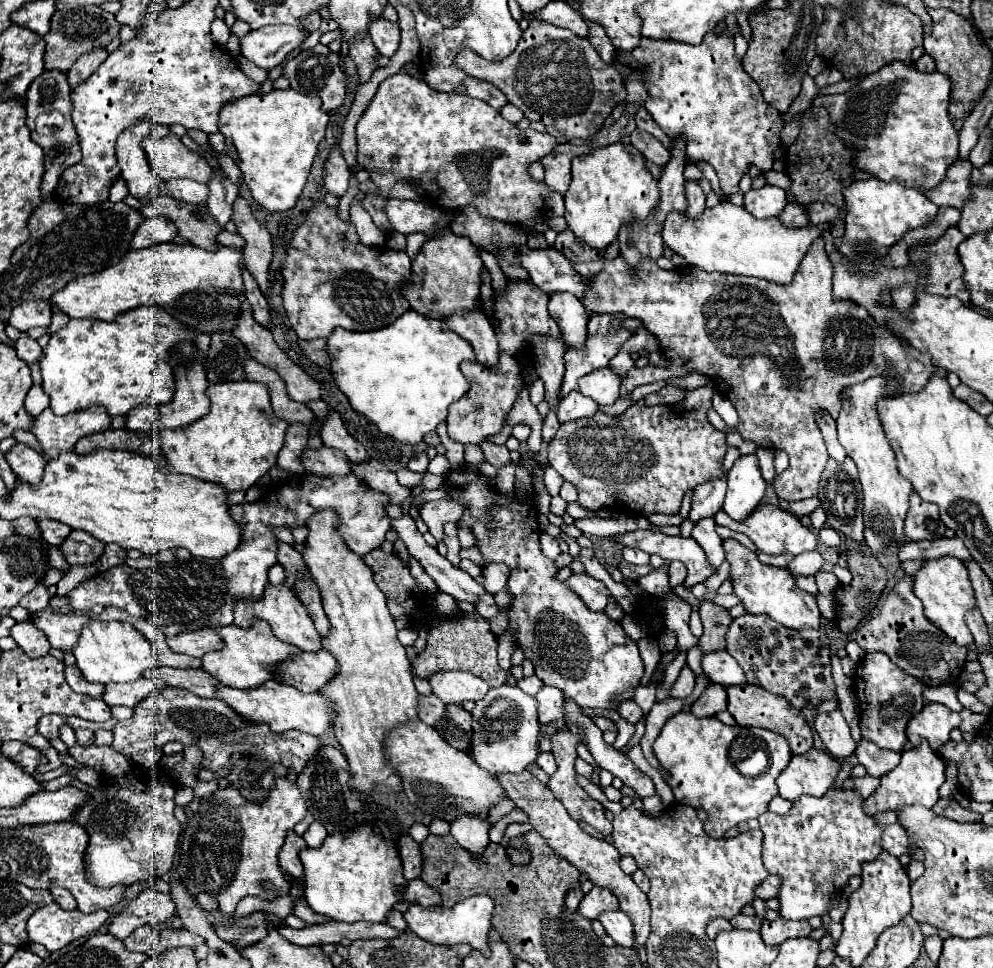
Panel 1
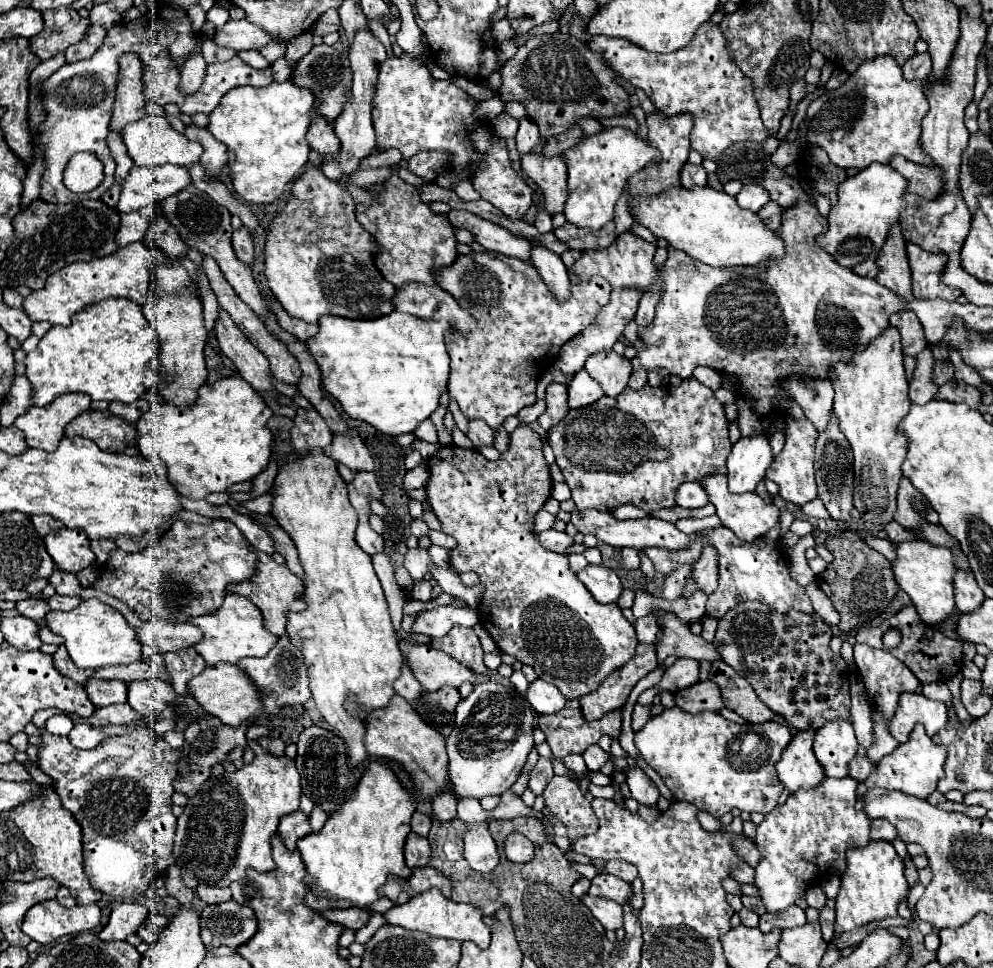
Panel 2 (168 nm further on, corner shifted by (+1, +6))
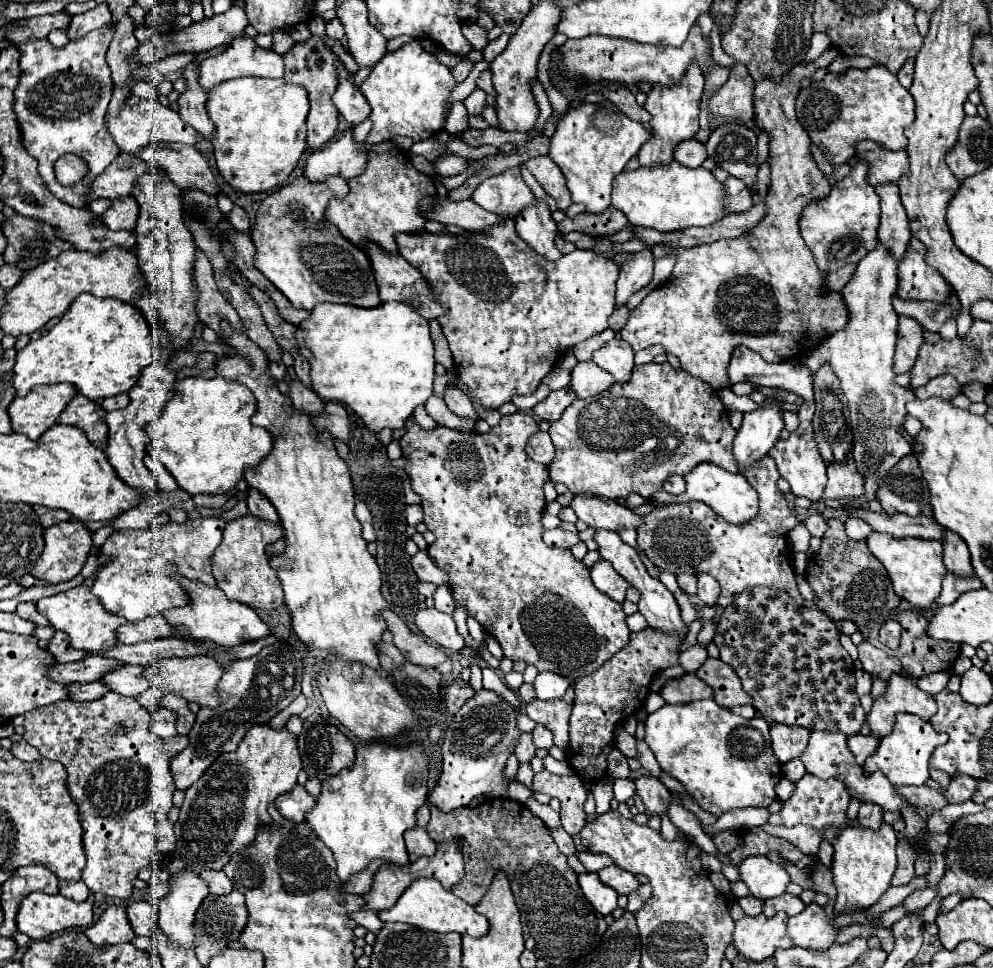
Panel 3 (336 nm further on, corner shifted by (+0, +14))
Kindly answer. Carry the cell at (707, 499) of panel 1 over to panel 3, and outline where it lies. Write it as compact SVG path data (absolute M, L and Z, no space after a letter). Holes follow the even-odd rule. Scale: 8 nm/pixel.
M671 476L671 478L667 478L667 482L663 482L663 490L667 490L669 494L681 494L685 490L683 476Z

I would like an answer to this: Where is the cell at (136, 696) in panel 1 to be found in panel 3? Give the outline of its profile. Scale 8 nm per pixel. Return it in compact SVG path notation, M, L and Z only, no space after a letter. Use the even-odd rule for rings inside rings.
M101 682L67 684L67 694L69 694L69 700L73 700L73 702L93 702L93 700L101 698L107 692L109 692L107 686L101 684Z

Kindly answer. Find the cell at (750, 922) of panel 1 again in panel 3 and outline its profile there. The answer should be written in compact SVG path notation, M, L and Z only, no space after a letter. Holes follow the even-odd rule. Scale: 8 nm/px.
M745 896L745 898L739 898L737 902L739 902L739 906L745 910L747 916L757 916L757 914L761 914L761 908L763 908L763 900L761 900L761 898Z

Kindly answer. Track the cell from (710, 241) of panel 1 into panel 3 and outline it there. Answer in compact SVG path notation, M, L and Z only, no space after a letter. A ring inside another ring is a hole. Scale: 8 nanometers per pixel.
M671 162L671 166L639 166L637 170L629 172L623 170L615 176L613 182L613 194L611 194L611 206L621 210L631 226L643 226L643 228L655 228L659 232L671 232L681 230L689 226L709 226L711 222L717 222L719 218L725 218L725 190L723 184L715 180L715 176L705 168L687 168L679 166L677 162Z

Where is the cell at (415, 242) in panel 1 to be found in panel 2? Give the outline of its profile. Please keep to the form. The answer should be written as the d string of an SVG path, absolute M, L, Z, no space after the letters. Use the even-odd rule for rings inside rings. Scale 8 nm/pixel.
M450 210L448 218L450 218L450 224L454 224L456 228L470 230L476 236L476 242L482 244L488 252L514 256L532 264L532 244L526 238L516 236L506 228L492 224L488 220L482 220L480 216L470 214L466 210Z

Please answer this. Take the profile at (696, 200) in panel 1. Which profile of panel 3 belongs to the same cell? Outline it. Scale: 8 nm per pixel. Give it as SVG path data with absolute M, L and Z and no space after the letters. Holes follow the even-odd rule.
M691 138L687 142L681 142L677 148L675 148L675 160L683 166L689 166L689 168L699 168L703 164L703 160L707 158L705 154L705 146Z

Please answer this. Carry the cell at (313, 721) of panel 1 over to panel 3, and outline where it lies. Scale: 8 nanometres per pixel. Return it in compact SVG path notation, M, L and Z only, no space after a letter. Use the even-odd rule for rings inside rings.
M193 656L193 658L157 658L151 666L145 668L145 678L151 688L159 690L161 694L177 694L187 702L197 702L199 706L217 708L217 680L221 680L221 668L215 660L207 656Z

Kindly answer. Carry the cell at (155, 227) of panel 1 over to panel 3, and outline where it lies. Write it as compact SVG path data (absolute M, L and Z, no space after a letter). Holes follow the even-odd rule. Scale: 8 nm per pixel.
M133 196L113 200L111 206L101 214L103 224L111 230L135 230L137 216L139 216L139 206Z

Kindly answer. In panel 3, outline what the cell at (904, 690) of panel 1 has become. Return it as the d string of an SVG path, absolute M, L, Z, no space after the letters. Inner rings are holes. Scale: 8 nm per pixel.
M863 640L859 644L859 660L863 664L863 670L869 672L873 678L889 680L891 674L899 674L901 672L901 662L895 656L887 654L881 648L875 648L867 640Z

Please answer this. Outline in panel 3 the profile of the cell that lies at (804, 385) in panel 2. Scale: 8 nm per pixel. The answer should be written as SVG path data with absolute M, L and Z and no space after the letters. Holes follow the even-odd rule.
M737 346L729 364L731 382L751 382L759 386L783 388L799 394L803 400L813 402L813 378L805 364L793 366L789 362L765 362L747 346Z

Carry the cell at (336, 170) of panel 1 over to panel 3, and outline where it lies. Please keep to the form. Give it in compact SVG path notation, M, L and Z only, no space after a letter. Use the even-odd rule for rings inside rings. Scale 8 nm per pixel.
M311 36L303 42L295 42L293 48L283 56L285 62L285 76L283 80L289 84L299 84L307 90L309 94L309 116L307 116L307 144L311 148L321 148L323 144L327 144L329 140L333 140L335 132L337 132L337 116L339 112L335 110L335 104L331 102L331 96L335 94L337 86L339 86L339 78L337 78L337 62L339 56L325 44L323 36Z

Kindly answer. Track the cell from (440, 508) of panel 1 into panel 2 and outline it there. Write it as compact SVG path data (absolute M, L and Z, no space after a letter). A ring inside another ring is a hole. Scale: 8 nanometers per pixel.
M410 548L406 552L404 566L412 574L412 578L418 580L418 578L428 578L430 576L430 570L434 568L434 562L430 560L430 554L428 554L426 548L414 548L414 550Z

